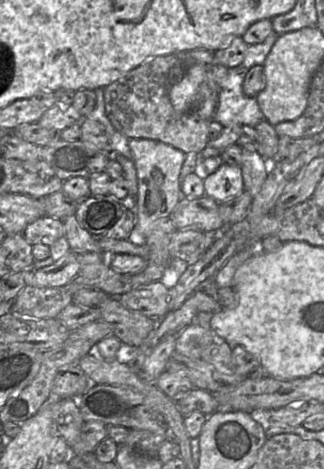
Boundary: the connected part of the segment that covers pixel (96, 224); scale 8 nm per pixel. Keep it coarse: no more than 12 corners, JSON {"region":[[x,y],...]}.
{"region":[[107,194],[80,200],[75,216],[95,237],[102,237],[124,212]]}

